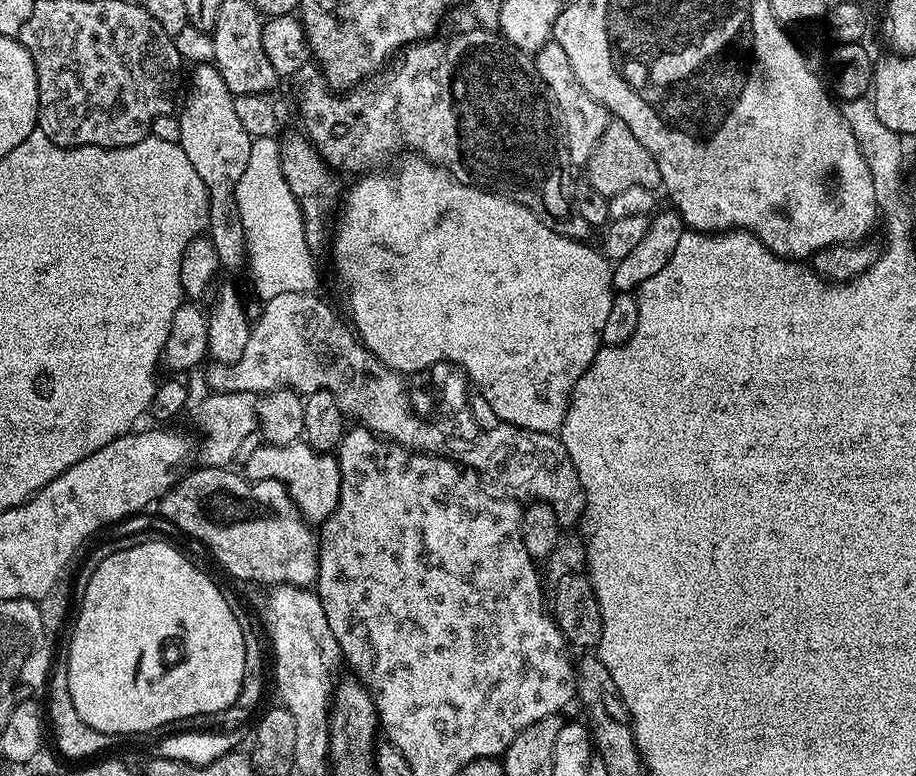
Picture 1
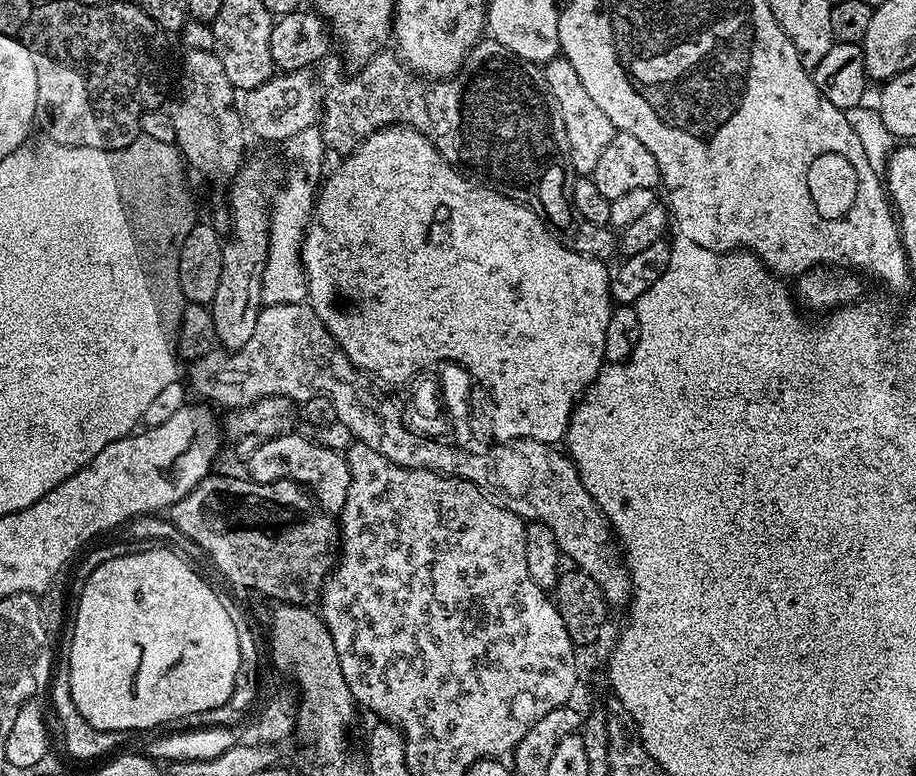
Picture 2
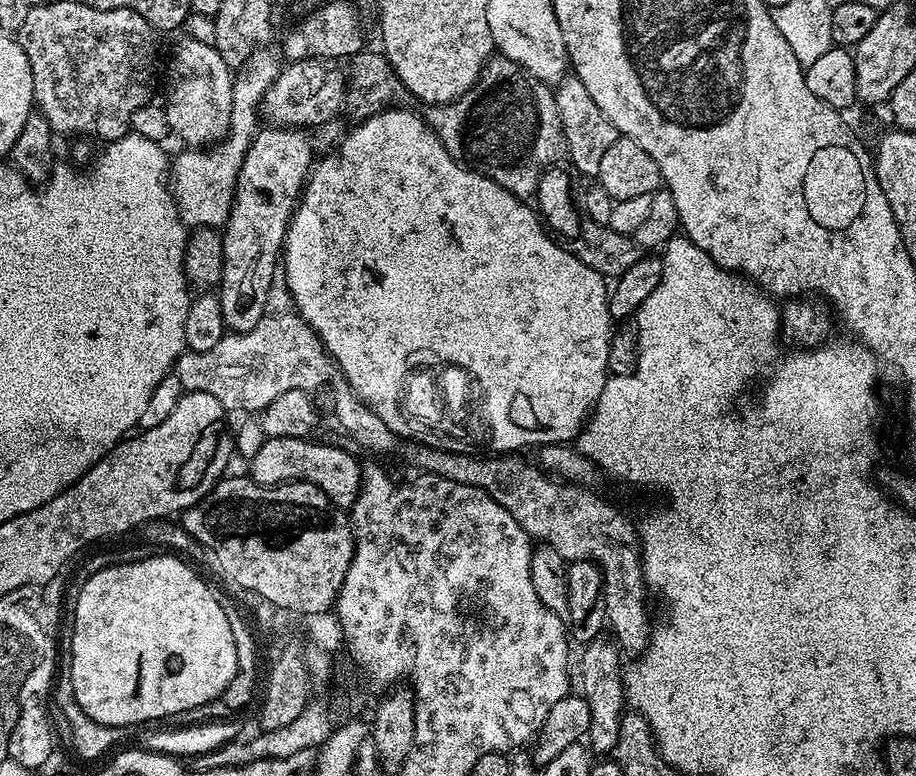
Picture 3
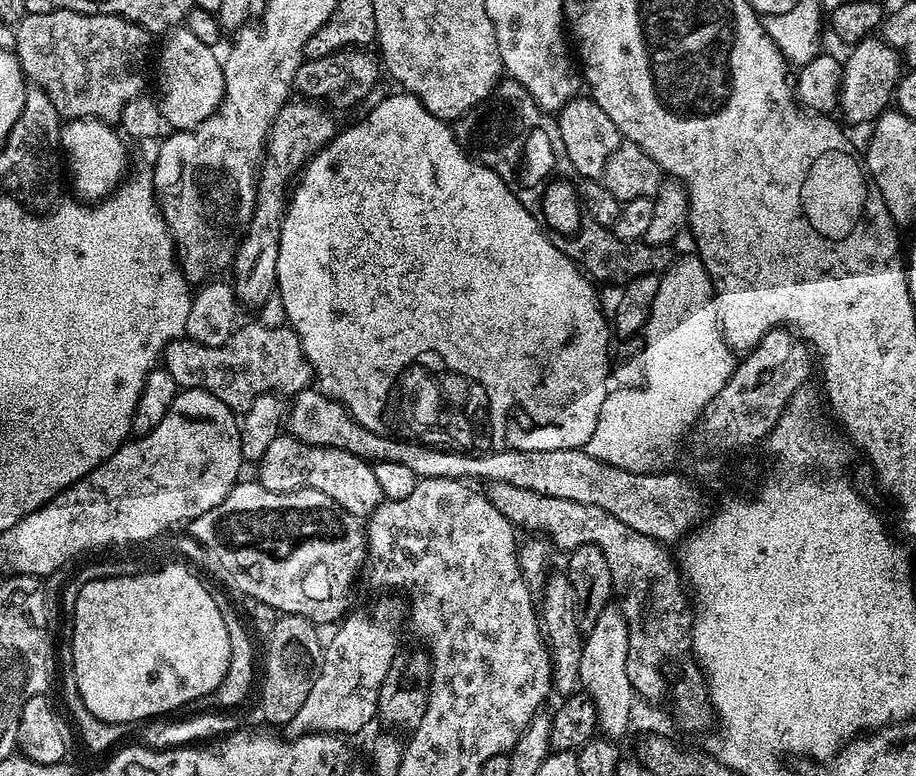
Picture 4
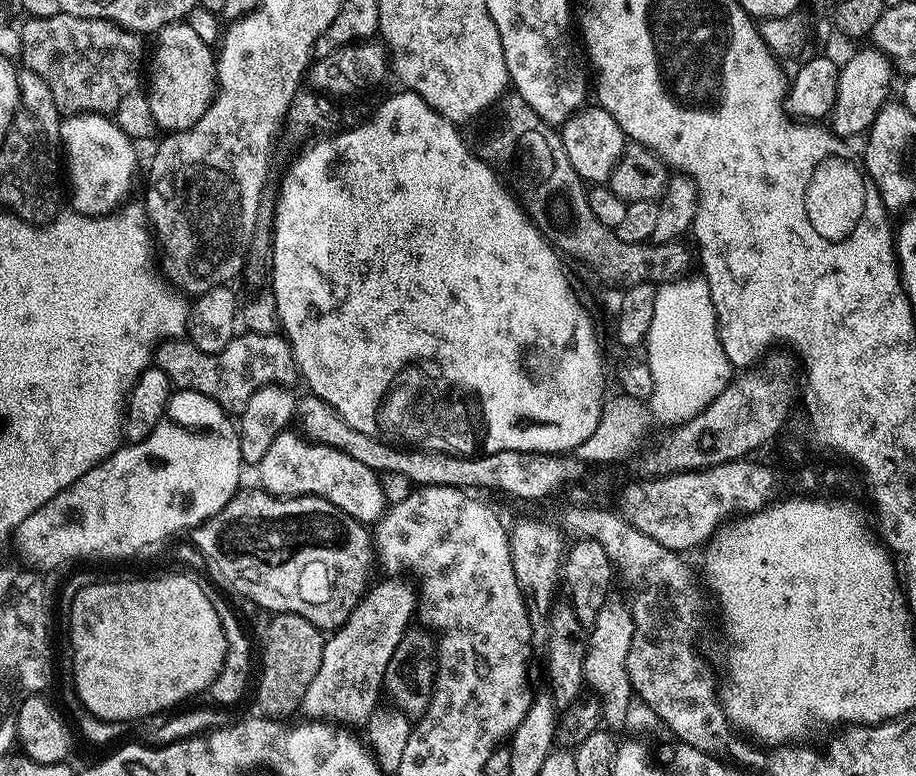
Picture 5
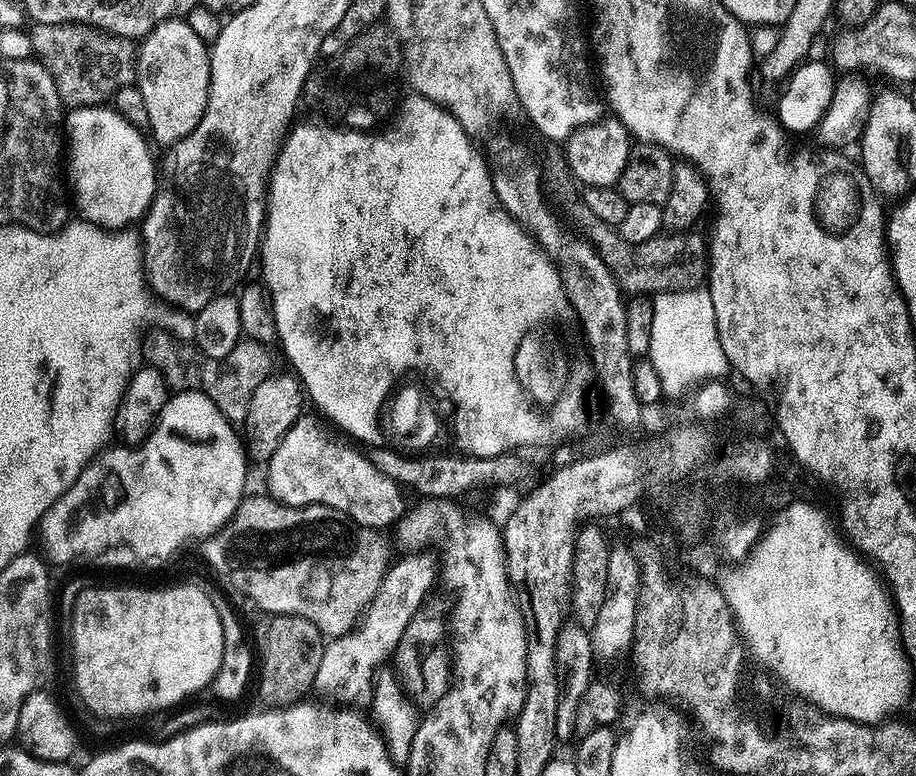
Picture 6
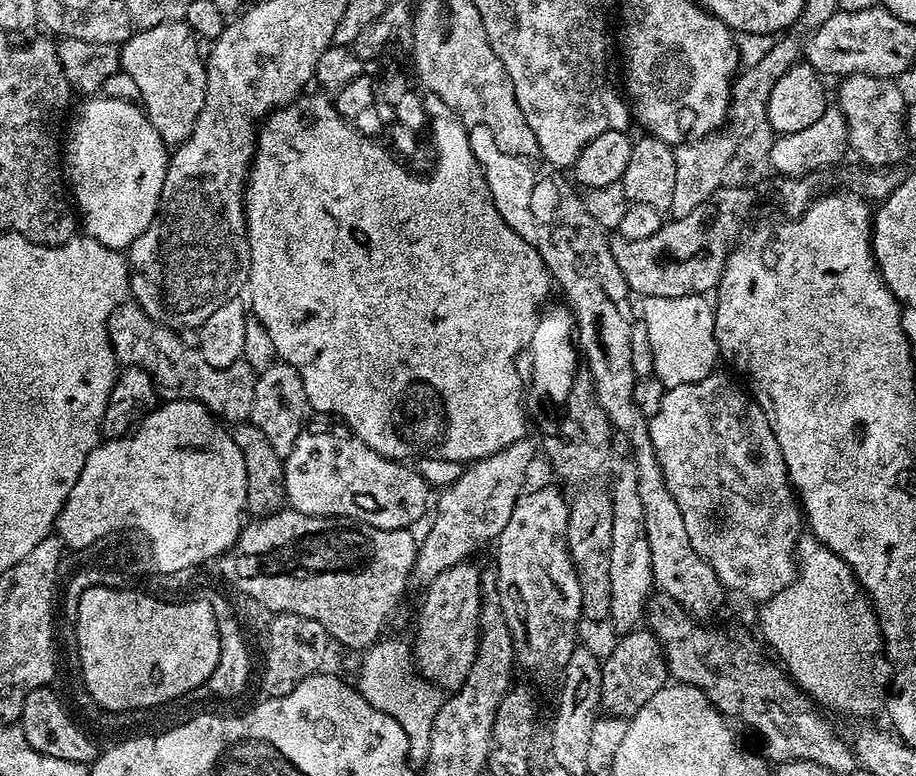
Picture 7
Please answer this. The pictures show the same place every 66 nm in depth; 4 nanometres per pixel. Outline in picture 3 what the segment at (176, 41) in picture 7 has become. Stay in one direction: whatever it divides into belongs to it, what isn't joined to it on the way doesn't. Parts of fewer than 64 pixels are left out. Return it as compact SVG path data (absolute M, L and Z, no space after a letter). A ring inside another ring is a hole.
M183 37L172 56L170 70L170 88L168 102L165 109L171 133L187 144L187 147L211 147L228 136L229 126L232 124L233 114L233 82L234 74L229 65L218 54L215 45L197 42L194 39Z

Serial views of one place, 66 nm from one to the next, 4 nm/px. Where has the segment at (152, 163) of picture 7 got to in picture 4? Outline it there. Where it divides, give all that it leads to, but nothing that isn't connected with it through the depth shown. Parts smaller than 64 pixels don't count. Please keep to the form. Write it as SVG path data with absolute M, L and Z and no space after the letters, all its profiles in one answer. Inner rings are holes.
M70 120L61 127L60 146L66 157L66 172L72 175L72 188L81 201L99 202L113 195L125 175L123 142L121 133L103 120Z

